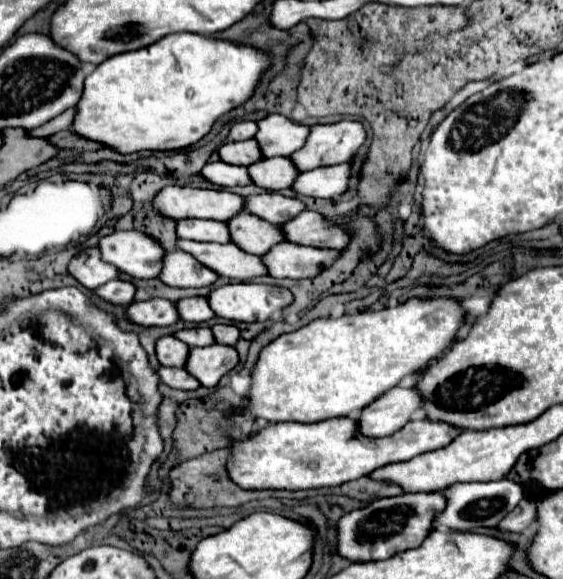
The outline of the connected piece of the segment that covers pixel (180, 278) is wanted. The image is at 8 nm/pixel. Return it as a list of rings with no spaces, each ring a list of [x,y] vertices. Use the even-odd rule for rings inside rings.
[[[175,250],[165,254],[161,274],[157,276],[165,286],[173,288],[201,288],[217,280],[217,274],[201,266],[191,254]]]

